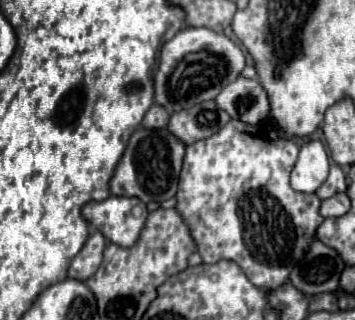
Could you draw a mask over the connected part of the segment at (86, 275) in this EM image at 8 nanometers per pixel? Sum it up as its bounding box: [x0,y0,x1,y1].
[68,231,106,281]

